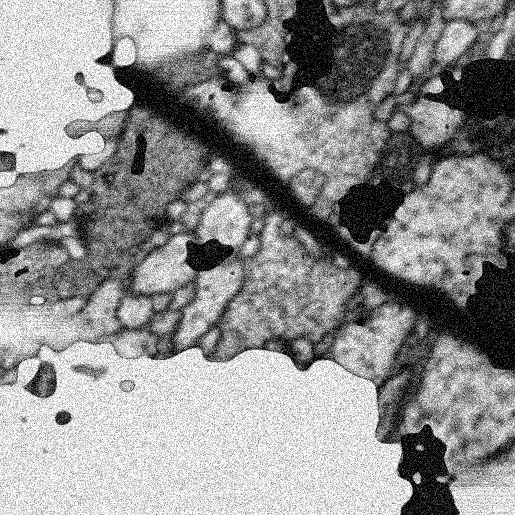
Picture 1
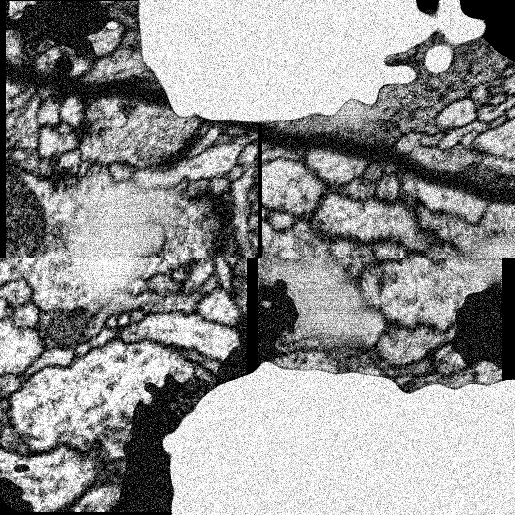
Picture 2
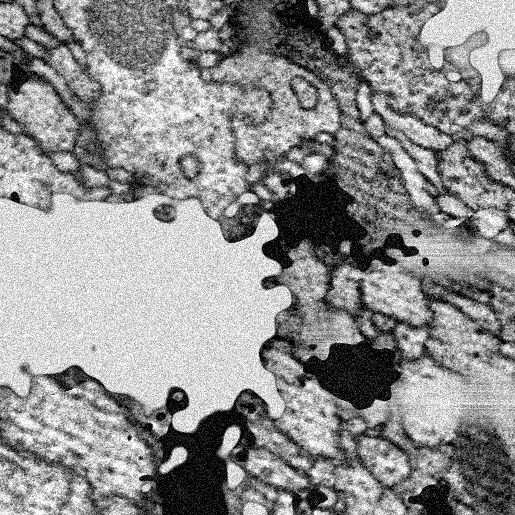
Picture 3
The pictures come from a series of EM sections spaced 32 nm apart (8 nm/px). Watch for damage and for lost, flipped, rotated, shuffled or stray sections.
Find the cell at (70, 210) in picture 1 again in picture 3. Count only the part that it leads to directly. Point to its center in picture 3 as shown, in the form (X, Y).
(487, 222)

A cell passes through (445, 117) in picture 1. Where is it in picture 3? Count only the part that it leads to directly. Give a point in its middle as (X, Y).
(36, 105)

